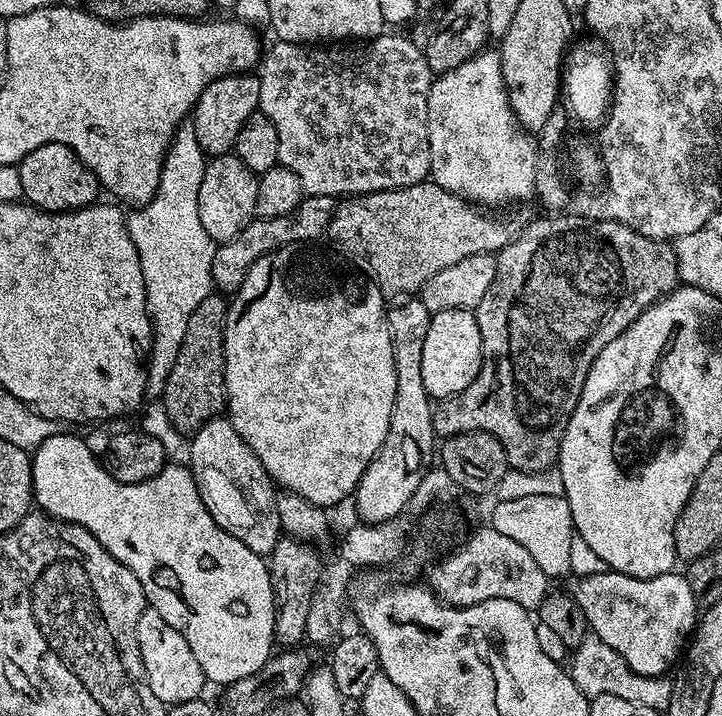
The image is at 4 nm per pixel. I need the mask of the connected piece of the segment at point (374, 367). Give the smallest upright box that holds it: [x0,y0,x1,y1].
[224,256,396,509]

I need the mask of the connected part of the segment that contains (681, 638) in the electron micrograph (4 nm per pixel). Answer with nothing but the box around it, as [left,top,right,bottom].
[570,570,698,676]

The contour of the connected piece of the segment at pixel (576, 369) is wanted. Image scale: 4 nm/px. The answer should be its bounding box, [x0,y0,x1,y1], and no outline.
[432,214,681,472]

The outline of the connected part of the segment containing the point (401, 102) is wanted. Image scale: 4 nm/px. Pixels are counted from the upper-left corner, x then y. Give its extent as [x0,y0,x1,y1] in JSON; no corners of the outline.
[258,34,434,198]

